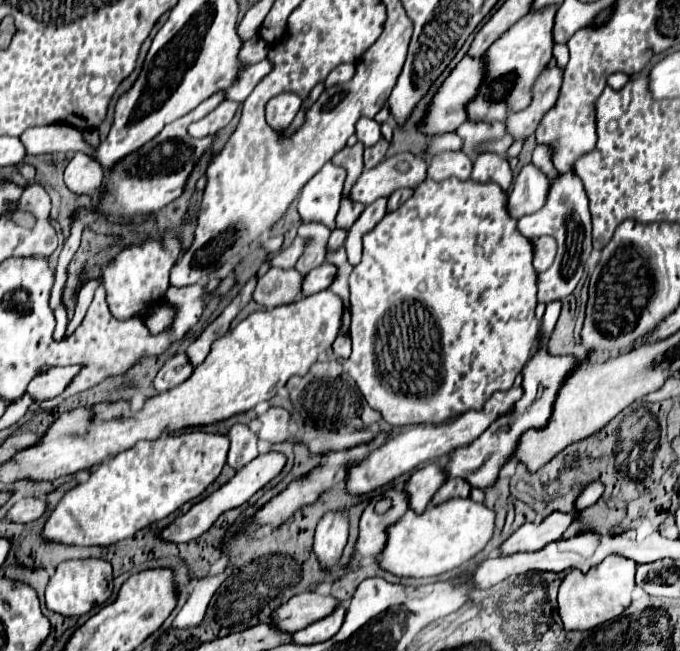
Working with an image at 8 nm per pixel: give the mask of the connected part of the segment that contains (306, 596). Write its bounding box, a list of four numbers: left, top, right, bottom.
[270,592,336,634]

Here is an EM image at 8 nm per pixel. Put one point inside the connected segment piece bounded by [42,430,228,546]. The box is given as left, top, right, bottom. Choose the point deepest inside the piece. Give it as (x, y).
(145, 484)

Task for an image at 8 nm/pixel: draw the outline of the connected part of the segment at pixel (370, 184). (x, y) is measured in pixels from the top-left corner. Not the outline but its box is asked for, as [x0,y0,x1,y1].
[350,152,426,204]

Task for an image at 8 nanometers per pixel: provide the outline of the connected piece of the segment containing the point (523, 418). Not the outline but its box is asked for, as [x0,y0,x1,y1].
[442,302,576,488]

